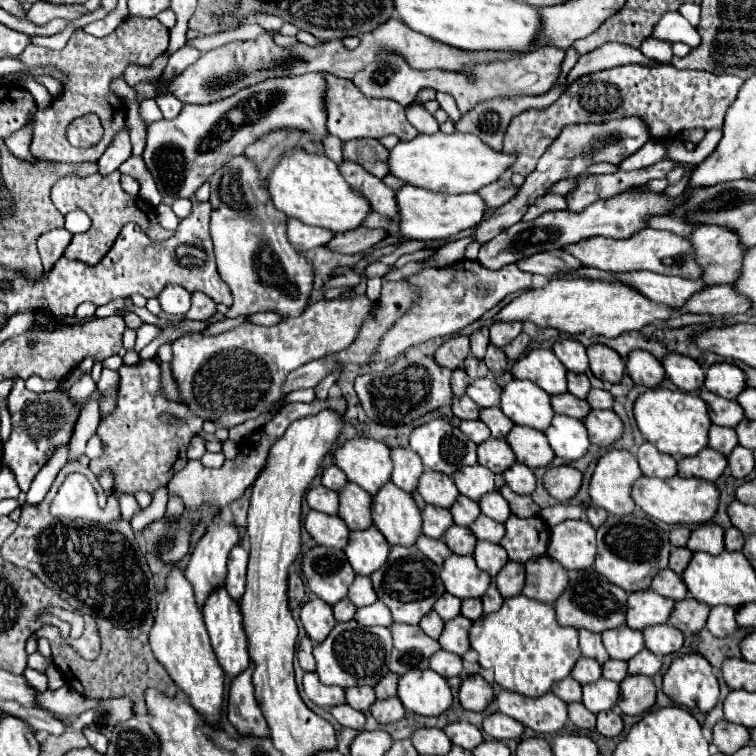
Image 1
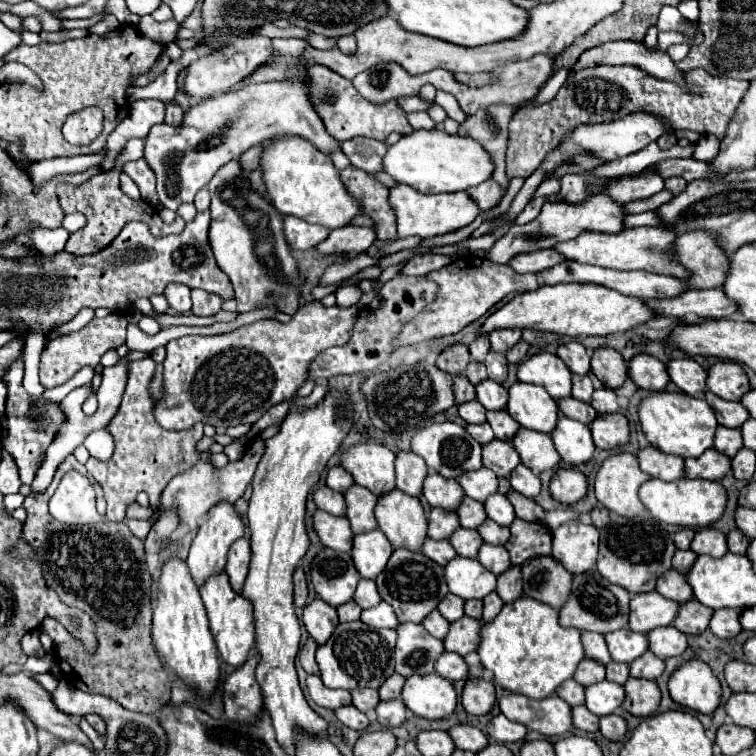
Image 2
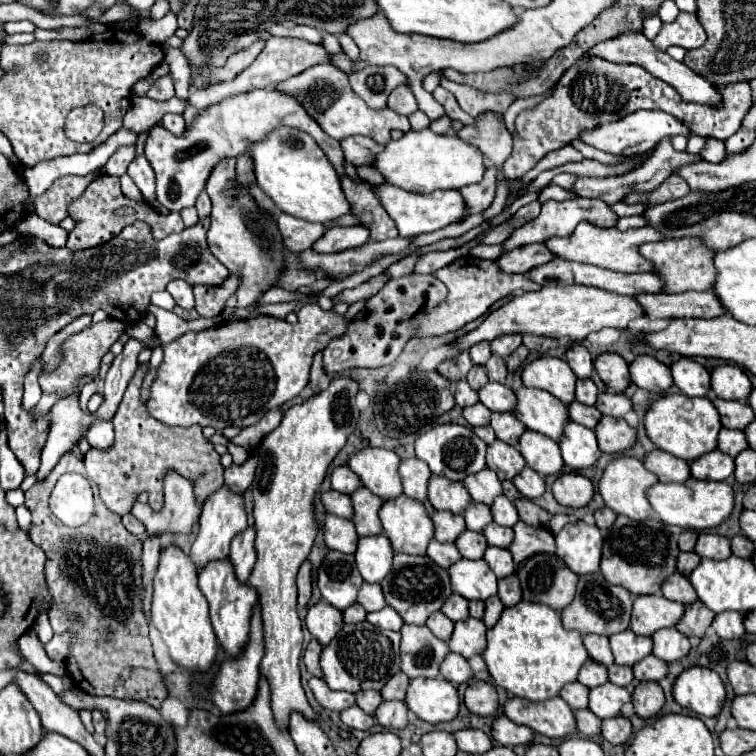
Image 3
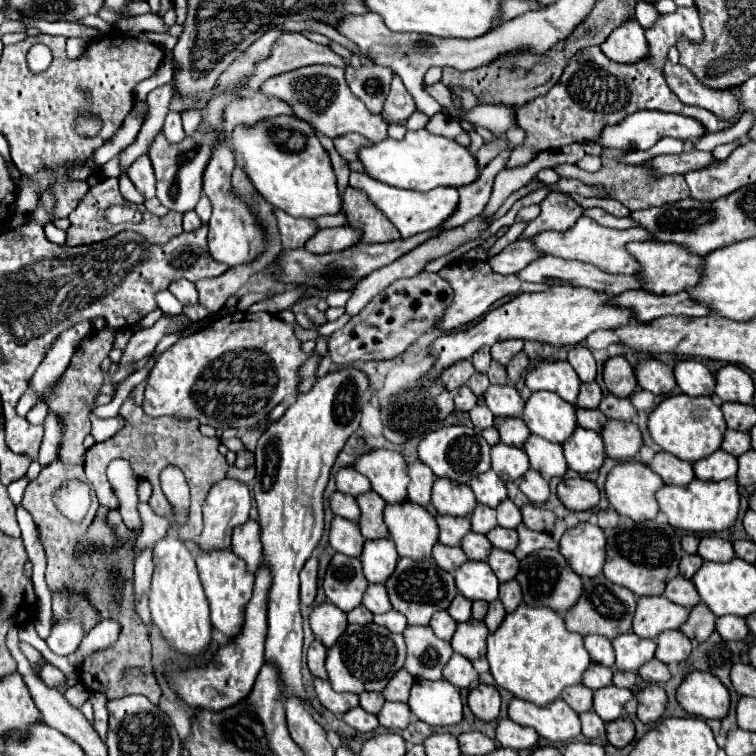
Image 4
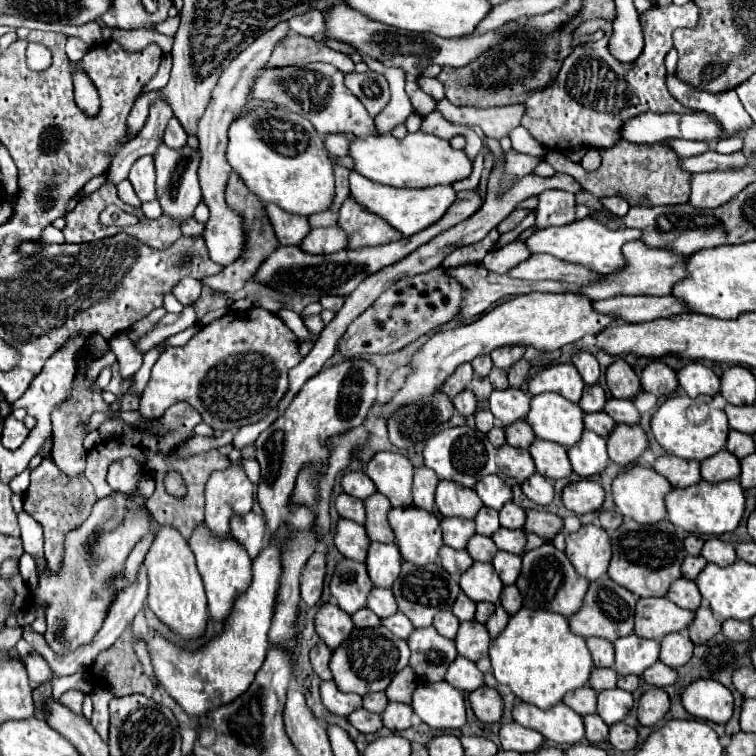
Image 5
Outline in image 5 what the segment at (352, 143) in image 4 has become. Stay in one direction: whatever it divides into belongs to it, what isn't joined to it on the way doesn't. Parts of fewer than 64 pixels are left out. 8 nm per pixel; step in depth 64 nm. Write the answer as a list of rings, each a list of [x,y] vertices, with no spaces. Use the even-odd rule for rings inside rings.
[[[328,134],[324,138],[324,144],[332,156],[346,156],[352,140],[354,140],[352,134]]]

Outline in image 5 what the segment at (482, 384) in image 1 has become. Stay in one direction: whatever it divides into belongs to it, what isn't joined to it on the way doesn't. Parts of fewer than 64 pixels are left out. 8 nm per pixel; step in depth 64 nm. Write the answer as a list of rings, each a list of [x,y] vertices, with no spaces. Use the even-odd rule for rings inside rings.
[[[518,388],[494,390],[488,398],[488,408],[500,424],[508,426],[516,420],[526,418],[528,408],[530,408],[530,398]]]

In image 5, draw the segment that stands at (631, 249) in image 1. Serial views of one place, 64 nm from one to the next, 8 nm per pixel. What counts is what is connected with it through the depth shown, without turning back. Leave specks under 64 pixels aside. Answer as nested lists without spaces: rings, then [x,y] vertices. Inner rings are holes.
[[[588,216],[588,218],[582,218],[582,220],[576,220],[568,226],[536,230],[526,240],[526,244],[532,252],[546,252],[546,254],[552,254],[560,260],[568,260],[568,262],[574,262],[574,264],[584,264],[584,266],[596,270],[598,274],[608,274],[608,272],[616,272],[616,268],[620,268],[620,264],[624,264],[622,246],[630,240],[638,240],[640,236],[642,234],[636,228],[612,230],[612,228],[604,226],[600,220]]]

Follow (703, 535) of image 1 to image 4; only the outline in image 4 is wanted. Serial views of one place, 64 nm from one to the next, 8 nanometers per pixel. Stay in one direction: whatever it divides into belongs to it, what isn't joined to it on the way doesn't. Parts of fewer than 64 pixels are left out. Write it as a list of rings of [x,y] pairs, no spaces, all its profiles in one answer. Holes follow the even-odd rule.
[[[704,536],[700,540],[698,554],[710,562],[728,562],[734,558],[734,548],[732,542],[722,540],[718,536]]]

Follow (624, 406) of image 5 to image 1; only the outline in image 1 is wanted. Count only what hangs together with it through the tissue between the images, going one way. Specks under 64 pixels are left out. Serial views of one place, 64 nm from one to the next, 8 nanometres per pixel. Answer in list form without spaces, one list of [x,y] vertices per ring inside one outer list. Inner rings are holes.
[[[590,388],[586,402],[590,404],[590,408],[612,408],[612,394],[606,390],[598,390],[598,388]]]

